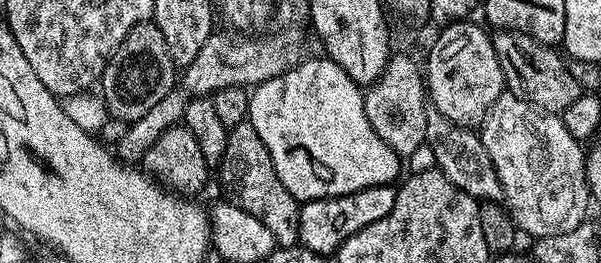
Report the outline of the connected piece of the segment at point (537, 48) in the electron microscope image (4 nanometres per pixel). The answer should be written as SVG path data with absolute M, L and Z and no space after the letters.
M513 30L492 31L491 41L497 50L497 62L501 62L503 78L510 91L522 94L527 103L552 114L562 114L565 106L577 102L581 94L579 80L573 73L567 72L568 61L554 47L529 38L529 34Z

